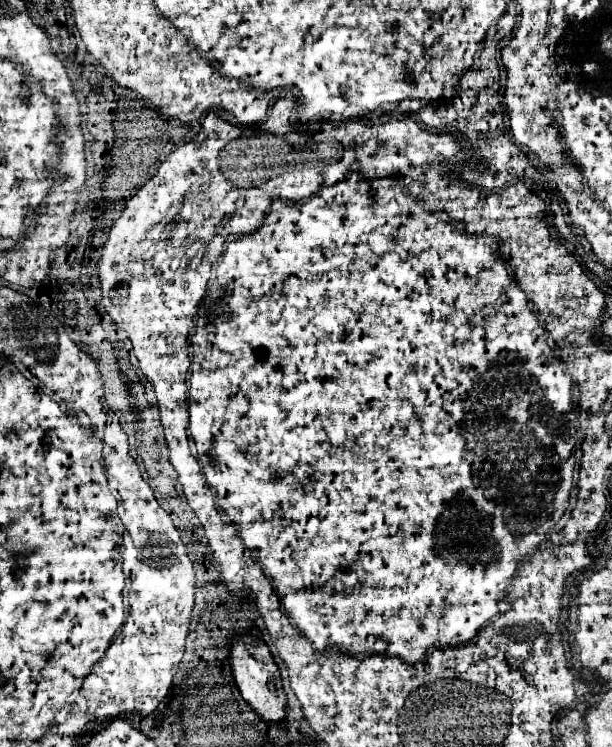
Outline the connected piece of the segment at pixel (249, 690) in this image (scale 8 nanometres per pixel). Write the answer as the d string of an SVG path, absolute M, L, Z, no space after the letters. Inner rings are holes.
M256 635L242 637L242 639L234 641L234 645L230 647L230 663L232 663L232 673L236 679L236 685L244 697L244 701L250 705L250 709L256 711L262 721L276 723L276 725L284 723L286 721L286 693L282 691L280 671L268 651L268 645L260 639L256 639ZM270 683L274 683L274 691L272 691Z

